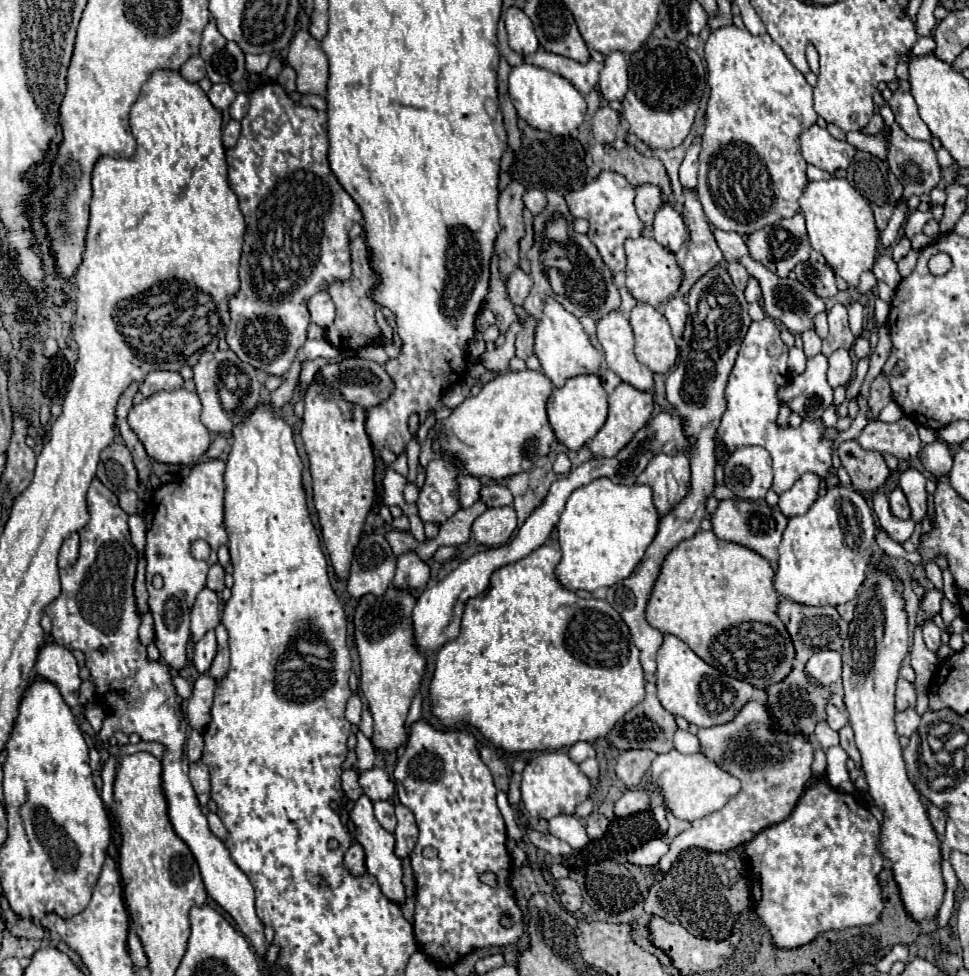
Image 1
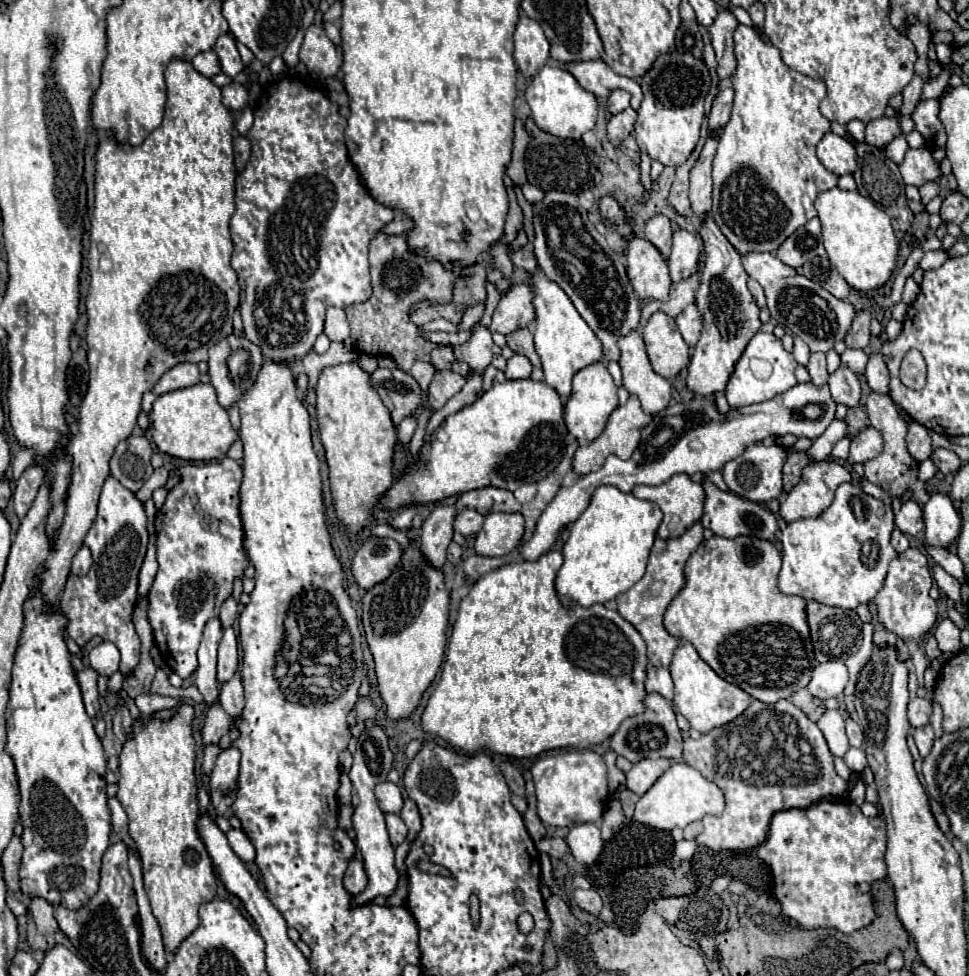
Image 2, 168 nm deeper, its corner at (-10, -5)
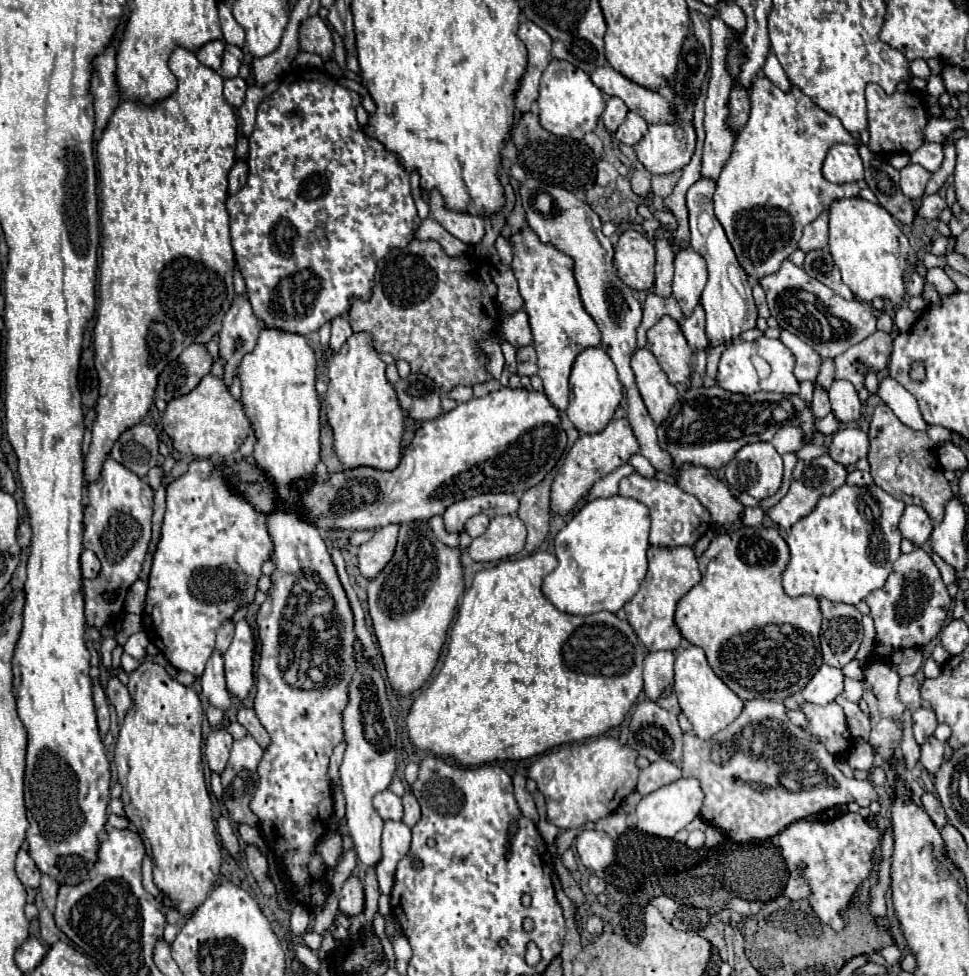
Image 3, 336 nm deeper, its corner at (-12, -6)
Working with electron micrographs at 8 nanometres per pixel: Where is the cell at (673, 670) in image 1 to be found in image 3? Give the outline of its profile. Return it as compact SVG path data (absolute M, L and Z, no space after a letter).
M688 646L676 654L676 664L674 664L674 694L678 696L680 708L684 716L690 720L694 726L694 732L702 740L710 740L716 732L726 728L732 720L736 720L744 708L744 702L714 674L714 670L708 666L706 656L702 648L698 646Z

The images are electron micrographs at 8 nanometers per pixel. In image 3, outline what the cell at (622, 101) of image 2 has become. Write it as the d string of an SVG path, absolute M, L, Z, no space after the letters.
M610 98L608 104L606 104L606 110L602 114L602 120L604 120L604 124L606 124L606 128L610 132L616 132L616 128L622 124L622 120L626 118L626 114L628 114L628 108L626 108L624 100Z

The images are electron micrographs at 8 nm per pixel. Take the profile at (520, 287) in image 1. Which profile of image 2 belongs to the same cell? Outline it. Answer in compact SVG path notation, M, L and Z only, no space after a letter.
M514 285L498 303L492 323L490 323L490 331L494 333L494 343L498 347L506 345L504 335L514 333L520 327L528 327L534 321L534 307L530 301L532 293L528 285Z

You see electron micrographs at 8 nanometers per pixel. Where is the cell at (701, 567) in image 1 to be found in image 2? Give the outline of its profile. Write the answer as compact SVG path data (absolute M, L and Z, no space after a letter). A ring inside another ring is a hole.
M714 535L708 541L702 541L692 553L686 565L686 585L668 605L664 615L664 627L670 635L690 641L698 649L698 655L722 679L738 685L750 697L764 703L786 699L794 691L806 687L816 663L806 621L806 599L780 593L778 573L780 551L772 541L746 535L734 539ZM760 625L786 625L786 629L758 629Z

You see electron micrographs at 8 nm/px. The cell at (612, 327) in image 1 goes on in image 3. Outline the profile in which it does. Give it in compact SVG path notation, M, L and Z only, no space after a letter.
M636 348L630 360L630 368L636 376L636 386L648 408L650 418L660 424L668 416L672 404L678 400L676 388L668 382L666 374L648 348Z

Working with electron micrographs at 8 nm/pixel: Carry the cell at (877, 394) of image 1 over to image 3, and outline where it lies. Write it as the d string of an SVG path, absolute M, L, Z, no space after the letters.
M878 404L874 408L868 438L868 462L874 482L894 498L902 500L904 504L922 506L934 522L942 522L944 504L952 498L952 488L950 482L942 476L942 466L934 456L936 442L932 442L926 432L916 432L904 426L886 404Z

